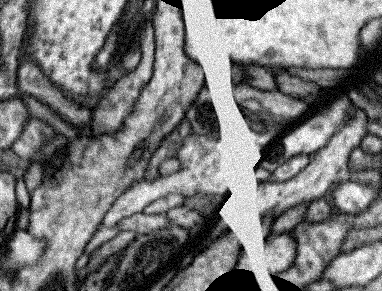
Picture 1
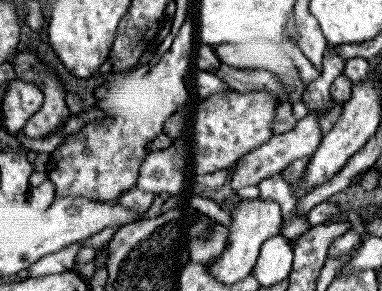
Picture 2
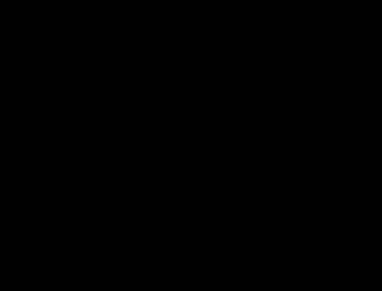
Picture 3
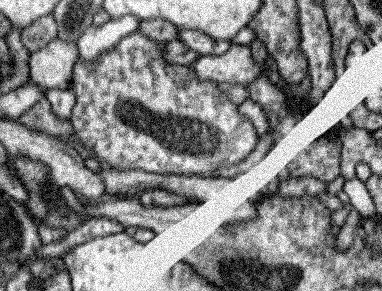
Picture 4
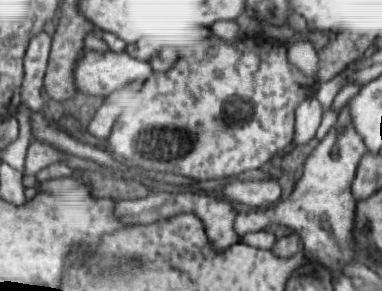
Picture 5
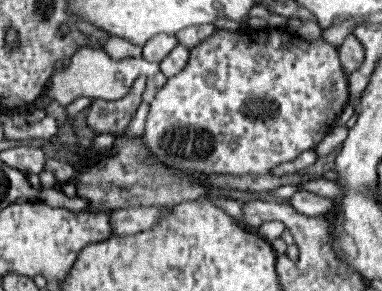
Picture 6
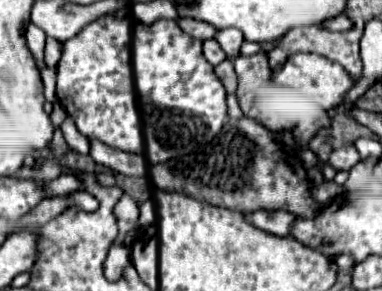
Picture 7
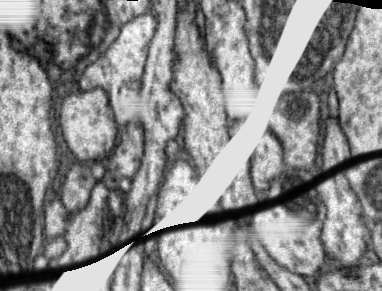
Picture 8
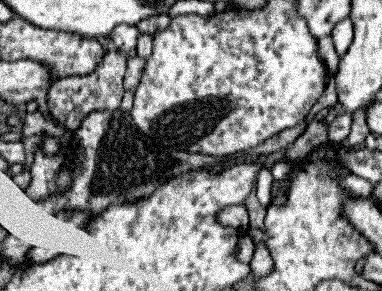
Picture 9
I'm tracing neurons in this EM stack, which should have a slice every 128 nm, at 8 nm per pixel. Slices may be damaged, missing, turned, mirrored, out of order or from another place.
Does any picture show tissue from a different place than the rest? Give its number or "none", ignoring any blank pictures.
8

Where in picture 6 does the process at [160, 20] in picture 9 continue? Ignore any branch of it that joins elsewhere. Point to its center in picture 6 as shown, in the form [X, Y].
[189, 37]

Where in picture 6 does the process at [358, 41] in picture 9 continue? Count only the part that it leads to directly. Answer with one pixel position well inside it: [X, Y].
[359, 218]

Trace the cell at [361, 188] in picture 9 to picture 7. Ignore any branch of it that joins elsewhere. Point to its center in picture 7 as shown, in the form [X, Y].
[68, 182]

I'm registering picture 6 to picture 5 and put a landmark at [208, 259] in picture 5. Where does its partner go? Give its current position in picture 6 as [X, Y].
[232, 263]

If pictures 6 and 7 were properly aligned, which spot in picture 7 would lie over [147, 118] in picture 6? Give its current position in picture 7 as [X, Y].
[232, 113]

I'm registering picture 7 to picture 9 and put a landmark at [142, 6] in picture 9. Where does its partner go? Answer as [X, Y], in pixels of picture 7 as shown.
[219, 10]

